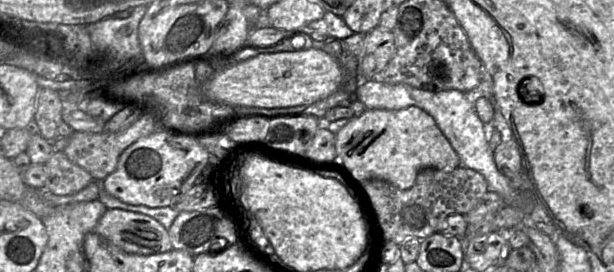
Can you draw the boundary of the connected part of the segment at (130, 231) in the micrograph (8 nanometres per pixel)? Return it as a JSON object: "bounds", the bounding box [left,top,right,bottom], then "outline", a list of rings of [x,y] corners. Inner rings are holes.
{"bounds":[94,209,171,255],"outline":[[[107,209],[94,232],[122,251],[153,255],[171,251],[168,230],[154,218],[121,209]]]}

